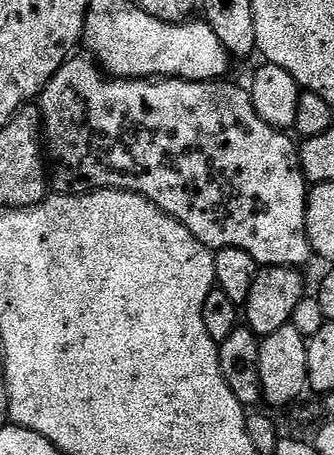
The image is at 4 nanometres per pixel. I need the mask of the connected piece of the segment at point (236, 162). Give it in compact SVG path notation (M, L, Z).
M72 55L57 70L57 74L53 74L53 78L43 88L41 95L37 100L37 107L41 113L41 136L45 141L45 160L49 165L49 184L52 189L60 196L86 196L92 190L118 190L121 192L136 192L139 196L144 196L149 202L153 202L165 214L169 214L177 222L181 222L185 226L185 230L189 230L189 234L193 234L193 238L197 238L197 242L201 242L207 248L218 250L220 248L236 248L237 250L245 250L248 252L260 266L268 268L299 268L307 259L312 259L311 243L307 237L307 194L309 185L307 179L303 177L301 170L301 162L299 161L299 150L296 141L291 141L286 131L269 126L269 122L261 122L261 114L257 114L257 110L253 110L253 102L251 101L251 93L246 87L238 88L235 84L227 84L228 82L216 82L206 80L205 82L193 82L192 80L165 80L156 78L153 80L121 80L112 78L95 63L94 59L88 58L86 55Z

